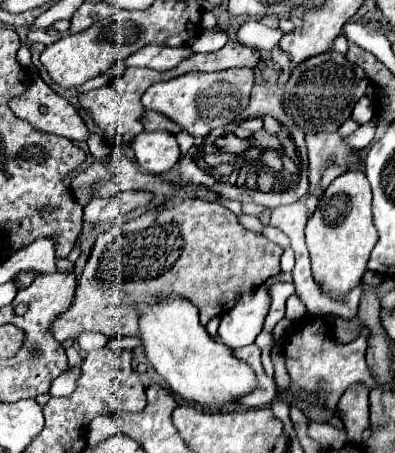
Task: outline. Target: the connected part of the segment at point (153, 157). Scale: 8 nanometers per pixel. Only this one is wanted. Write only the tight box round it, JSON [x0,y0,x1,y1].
[130,131,180,175]

